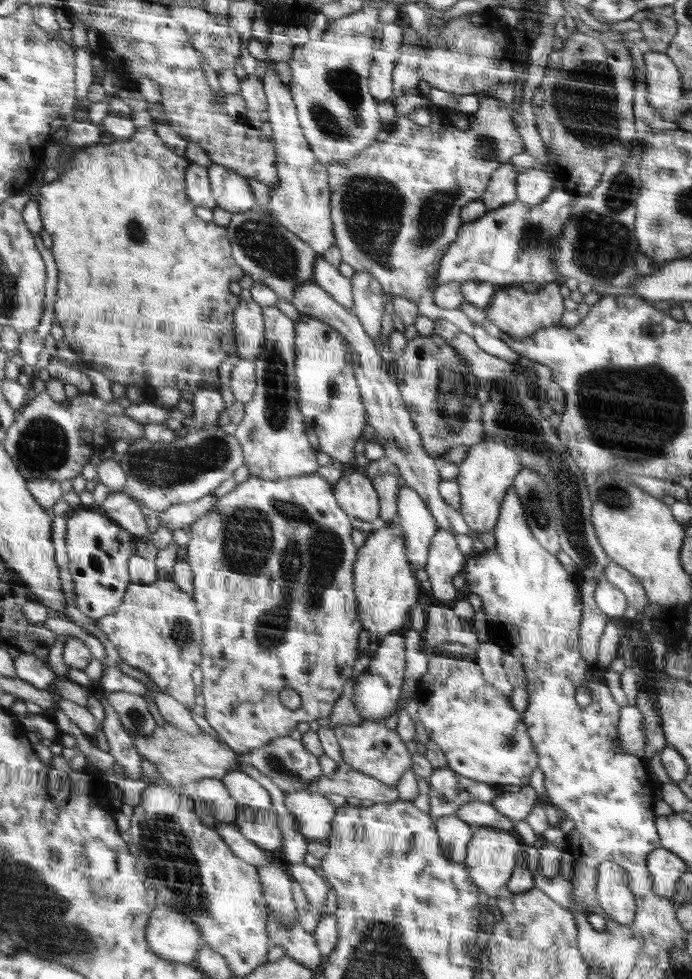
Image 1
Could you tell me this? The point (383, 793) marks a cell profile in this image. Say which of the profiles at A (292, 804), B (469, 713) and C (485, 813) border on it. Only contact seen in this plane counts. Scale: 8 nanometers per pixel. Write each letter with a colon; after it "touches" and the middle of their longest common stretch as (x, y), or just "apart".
A: touches (315, 792)
B: apart
C: apart

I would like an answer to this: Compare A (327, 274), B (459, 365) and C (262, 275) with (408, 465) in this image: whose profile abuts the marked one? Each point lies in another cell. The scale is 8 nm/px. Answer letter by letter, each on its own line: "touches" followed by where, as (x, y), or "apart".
A: touches (330, 295)
B: touches (411, 419)
C: touches (299, 287)

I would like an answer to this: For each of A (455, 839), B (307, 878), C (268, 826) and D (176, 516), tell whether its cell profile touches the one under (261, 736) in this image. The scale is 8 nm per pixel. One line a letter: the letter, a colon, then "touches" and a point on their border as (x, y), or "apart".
A: apart
B: apart
C: apart
D: touches (206, 514)

